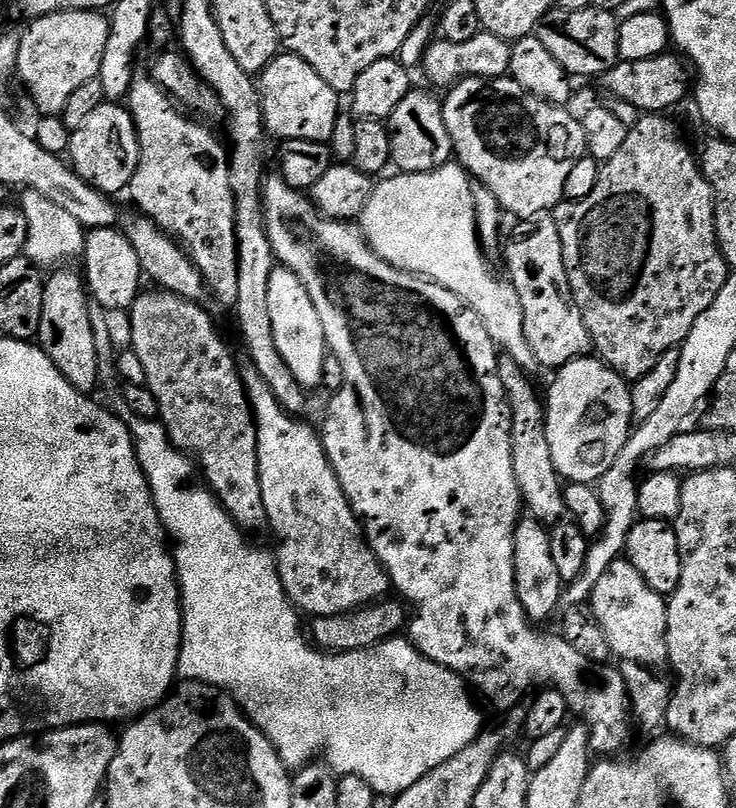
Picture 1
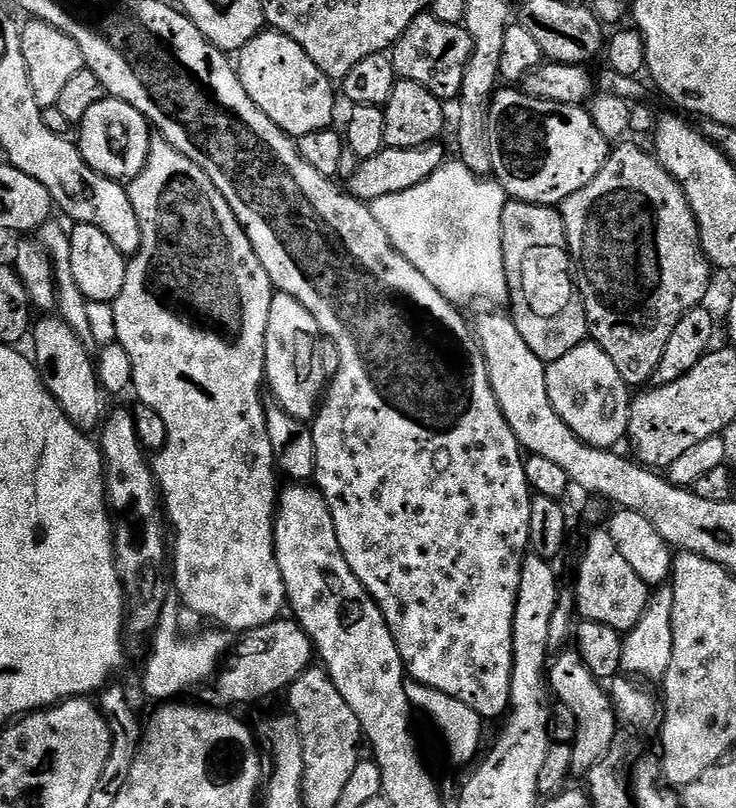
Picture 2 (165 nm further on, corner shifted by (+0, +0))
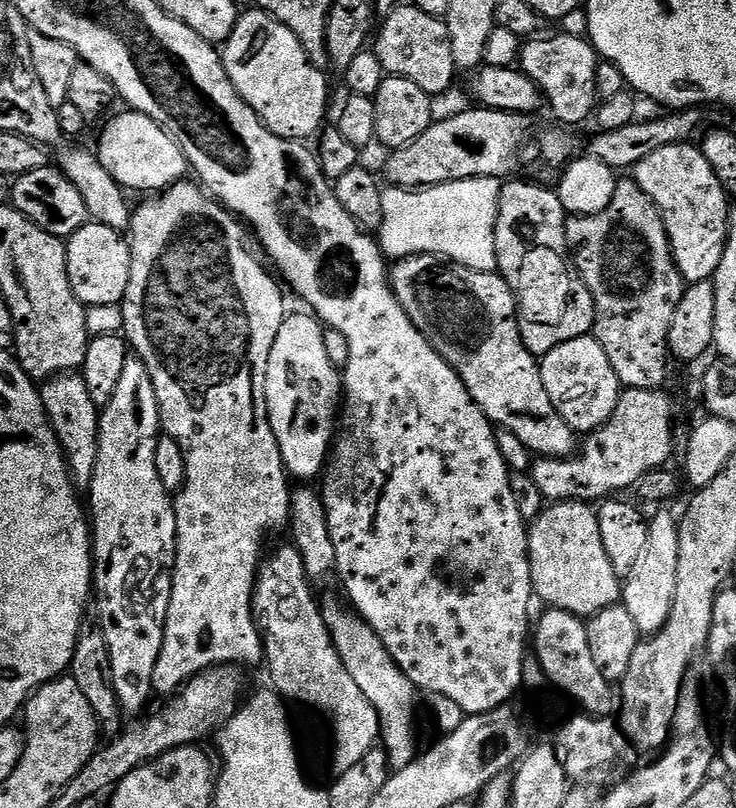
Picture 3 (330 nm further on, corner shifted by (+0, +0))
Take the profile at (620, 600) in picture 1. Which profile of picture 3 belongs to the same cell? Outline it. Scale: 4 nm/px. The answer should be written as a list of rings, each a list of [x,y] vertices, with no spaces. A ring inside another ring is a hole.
[[[561,500],[545,507],[537,520],[531,521],[528,530],[528,561],[532,575],[532,590],[537,601],[548,608],[561,608],[570,614],[587,618],[606,610],[622,600],[622,577],[614,570],[602,546],[602,534],[598,530],[597,509],[582,500]]]

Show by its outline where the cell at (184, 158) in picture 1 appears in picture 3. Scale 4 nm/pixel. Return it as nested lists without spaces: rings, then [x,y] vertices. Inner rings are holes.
[[[188,183],[171,184],[163,192],[145,199],[148,201],[140,209],[137,207],[133,211],[130,225],[132,236],[130,235],[128,240],[132,251],[130,286],[126,286],[122,305],[124,314],[122,335],[127,340],[129,349],[144,363],[146,370],[150,370],[150,382],[154,382],[154,394],[158,394],[161,429],[167,436],[174,438],[178,446],[182,446],[182,454],[186,458],[184,485],[174,496],[176,568],[172,571],[172,597],[170,598],[170,610],[166,614],[162,654],[158,654],[158,666],[154,666],[154,686],[152,687],[153,693],[160,695],[161,692],[164,698],[179,692],[189,680],[194,679],[199,672],[204,672],[207,668],[215,668],[218,664],[245,666],[244,664],[257,663],[259,665],[263,661],[264,643],[260,637],[260,628],[256,625],[256,615],[252,612],[252,595],[256,589],[256,574],[260,570],[262,553],[265,551],[263,550],[264,535],[274,531],[275,528],[283,529],[287,525],[292,501],[290,477],[282,462],[282,454],[278,450],[274,430],[270,426],[268,403],[266,402],[266,370],[270,366],[270,350],[274,350],[274,338],[278,338],[278,330],[282,330],[282,322],[286,315],[284,296],[280,293],[281,285],[271,271],[268,273],[252,257],[252,252],[248,249],[247,242],[244,241],[245,229],[241,221],[219,200],[209,195],[199,183]]]

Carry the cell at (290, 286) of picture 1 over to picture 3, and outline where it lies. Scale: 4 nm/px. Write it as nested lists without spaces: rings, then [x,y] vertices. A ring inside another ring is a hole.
[[[304,312],[298,313],[297,316],[285,315],[282,330],[278,330],[278,338],[274,338],[274,350],[270,350],[270,366],[266,370],[266,402],[270,426],[274,430],[274,438],[278,442],[278,450],[282,454],[282,462],[288,470],[289,477],[301,476],[304,479],[301,481],[312,482],[315,476],[317,479],[323,473],[324,466],[328,463],[328,453],[332,450],[332,442],[338,431],[338,409],[342,404],[342,376],[326,354],[323,342],[325,329],[315,315]]]

